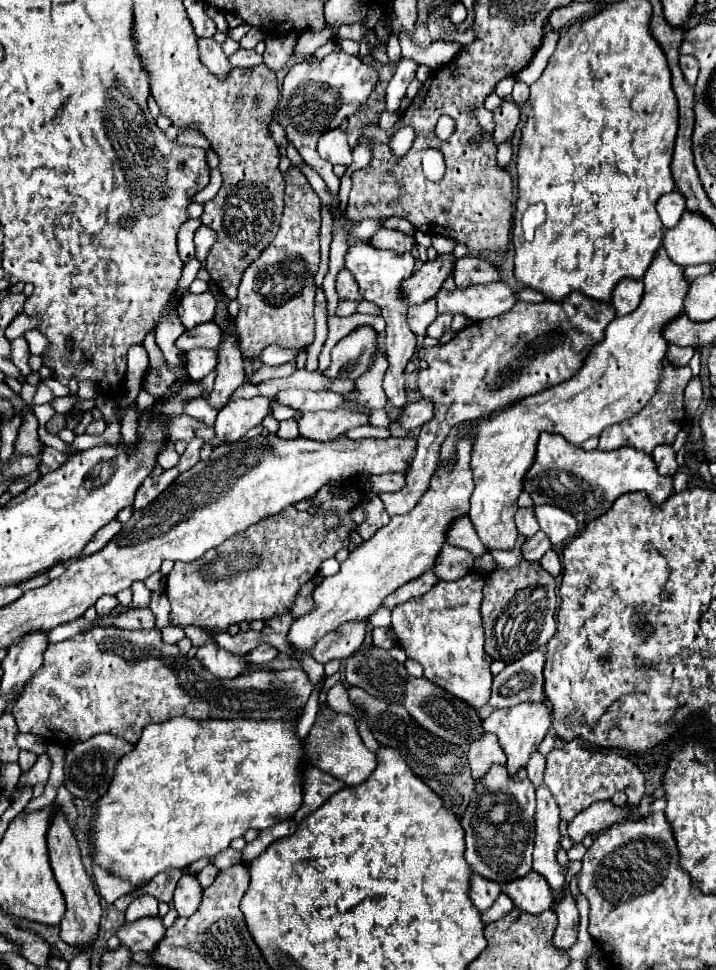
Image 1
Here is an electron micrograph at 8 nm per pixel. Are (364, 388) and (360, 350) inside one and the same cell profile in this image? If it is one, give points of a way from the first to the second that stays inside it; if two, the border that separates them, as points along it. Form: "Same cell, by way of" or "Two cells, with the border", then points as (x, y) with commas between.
Two cells, with the border (354, 381), (358, 377), (360, 377), (361, 374), (364, 374), (370, 368), (370, 365), (372, 365), (372, 357), (375, 356), (375, 352), (377, 351)

